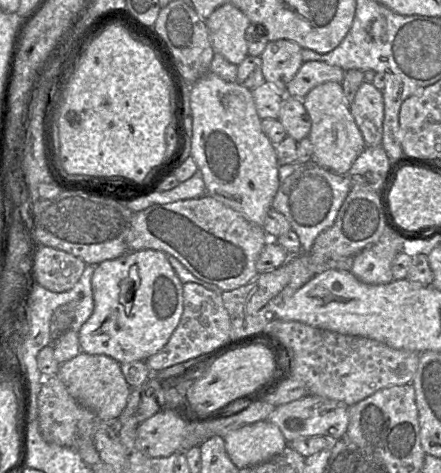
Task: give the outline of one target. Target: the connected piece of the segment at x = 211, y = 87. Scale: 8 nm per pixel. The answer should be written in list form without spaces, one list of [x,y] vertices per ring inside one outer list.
[[[208,72],[190,91],[191,156],[202,173],[206,192],[262,227],[279,188],[275,145],[261,127],[252,90]]]

